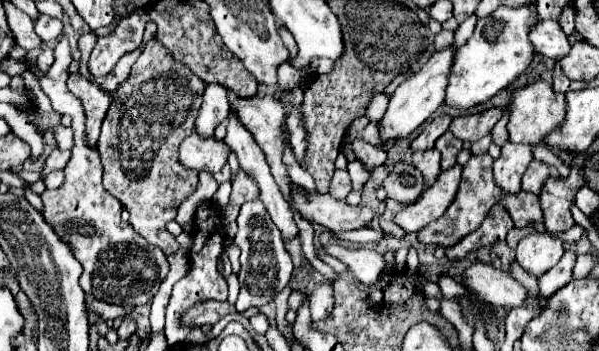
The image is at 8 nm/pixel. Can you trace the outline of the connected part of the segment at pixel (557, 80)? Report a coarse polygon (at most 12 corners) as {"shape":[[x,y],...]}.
{"shape":[[559,61],[553,69],[553,87],[557,93],[577,91],[577,81],[561,73]]}

